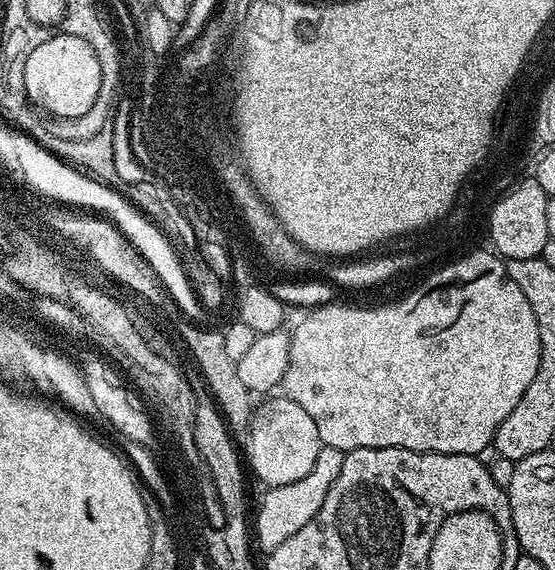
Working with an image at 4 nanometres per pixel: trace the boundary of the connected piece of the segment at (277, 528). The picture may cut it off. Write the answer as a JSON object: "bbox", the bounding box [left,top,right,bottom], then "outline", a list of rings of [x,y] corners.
{"bbox":[252,446,346,551],"outline":[[[322,446],[320,455],[316,455],[316,463],[312,466],[312,471],[304,475],[304,479],[296,479],[296,483],[287,485],[275,485],[262,497],[262,502],[258,505],[258,518],[252,521],[252,533],[258,536],[258,545],[263,551],[269,551],[280,547],[284,539],[292,539],[308,519],[324,507],[324,499],[328,496],[328,491],[332,483],[336,483],[336,475],[340,475],[340,467],[344,467],[346,454],[336,447]]]}

